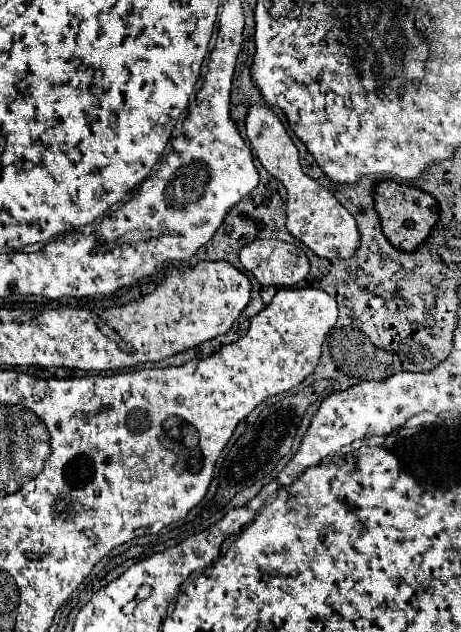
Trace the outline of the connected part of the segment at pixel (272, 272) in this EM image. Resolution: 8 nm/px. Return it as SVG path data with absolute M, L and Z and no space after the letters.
M255 240L239 250L241 266L263 286L293 286L309 274L309 260L299 246L281 240Z

